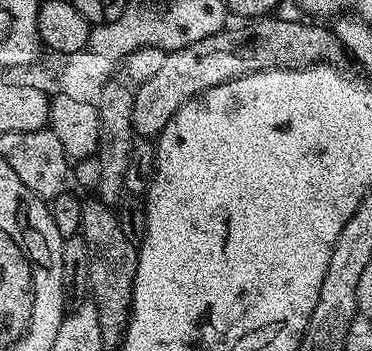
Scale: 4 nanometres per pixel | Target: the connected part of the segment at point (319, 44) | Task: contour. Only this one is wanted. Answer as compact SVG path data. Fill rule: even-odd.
M267 16L238 24L242 26L235 30L227 28L216 36L204 36L204 40L188 44L188 48L169 51L164 65L133 91L131 124L135 135L142 140L157 139L170 117L184 108L188 100L233 78L261 70L295 70L305 66L341 63L341 58L344 58L342 42L334 35L333 29L326 27L325 30L322 27L325 25L310 22Z

